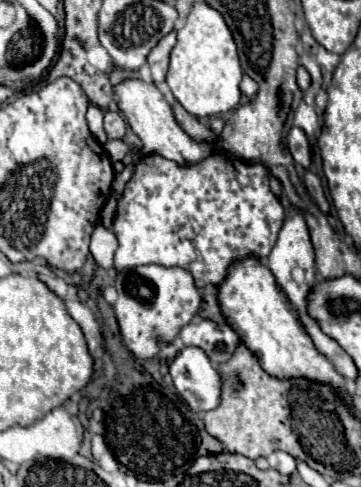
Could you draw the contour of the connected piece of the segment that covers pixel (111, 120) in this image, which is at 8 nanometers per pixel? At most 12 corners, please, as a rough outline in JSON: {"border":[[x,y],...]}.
{"border":[[104,112],[108,140],[122,138],[126,122],[118,112]]}

